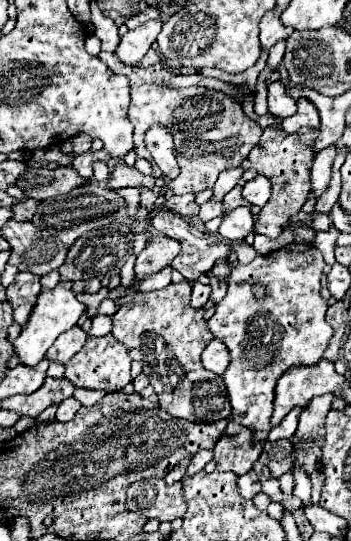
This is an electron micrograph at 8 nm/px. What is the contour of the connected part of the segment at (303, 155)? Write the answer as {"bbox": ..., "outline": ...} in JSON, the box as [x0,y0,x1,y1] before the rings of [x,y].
{"bbox":[241,127,319,237],"outline":[[[265,127],[261,141],[251,149],[247,159],[241,163],[241,169],[253,169],[265,175],[273,185],[271,199],[267,201],[267,205],[261,209],[257,217],[255,233],[261,233],[267,237],[279,237],[279,233],[291,221],[291,217],[295,217],[301,211],[311,189],[309,169],[311,169],[313,145],[317,137],[319,137],[319,129],[313,129],[313,127],[305,127],[303,131],[297,131],[293,135],[285,133],[279,127]]]}

